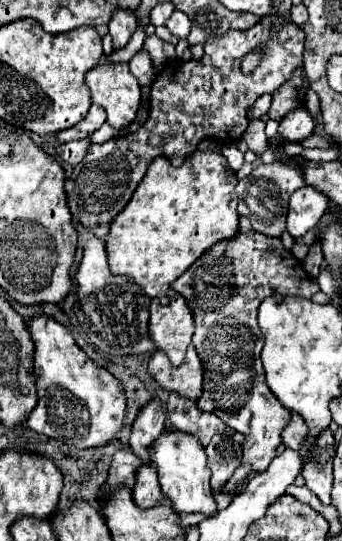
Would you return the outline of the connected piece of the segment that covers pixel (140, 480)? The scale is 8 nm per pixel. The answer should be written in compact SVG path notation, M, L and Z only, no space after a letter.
M145 463L141 467L141 471L137 473L137 483L133 487L133 499L139 507L147 509L147 507L155 507L155 505L167 505L172 507L172 503L169 503L157 483L157 473L153 471L153 465Z

